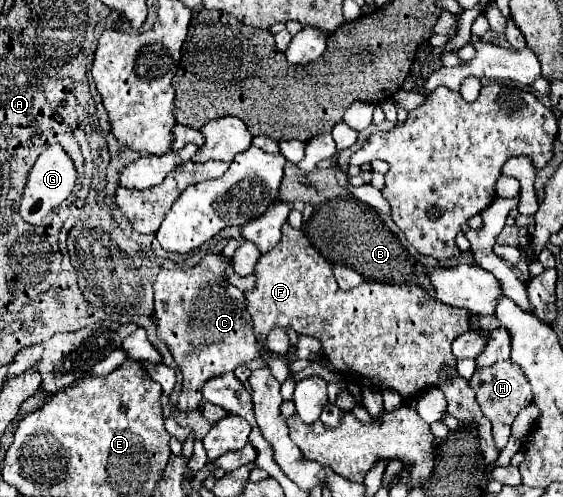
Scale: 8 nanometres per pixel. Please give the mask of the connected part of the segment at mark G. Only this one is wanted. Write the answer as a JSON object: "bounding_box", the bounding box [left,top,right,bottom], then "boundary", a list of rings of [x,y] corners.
{"bounding_box":[20,144,76,226],"boundary":[[[52,144],[48,146],[40,158],[36,160],[36,164],[32,166],[30,174],[28,174],[28,184],[24,188],[24,196],[22,196],[22,204],[20,204],[20,214],[26,222],[30,222],[32,226],[40,226],[44,216],[48,212],[52,212],[56,206],[60,206],[74,190],[76,186],[76,168],[74,168],[74,160],[66,154],[66,150],[60,144]]]}

